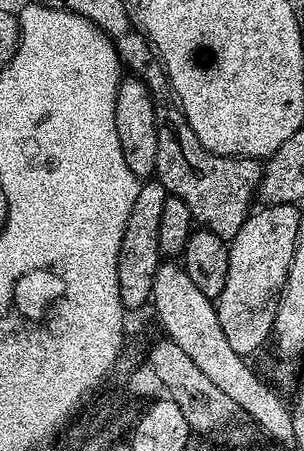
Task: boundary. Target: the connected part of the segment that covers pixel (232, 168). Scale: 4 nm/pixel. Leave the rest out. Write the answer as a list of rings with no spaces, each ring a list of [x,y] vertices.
[[[157,107],[156,123],[158,154],[155,179],[162,184],[168,196],[182,198],[182,202],[190,206],[193,221],[203,231],[213,232],[225,242],[230,242],[253,207],[252,196],[254,200],[260,186],[261,161],[212,152],[188,125],[188,119],[179,107]]]

